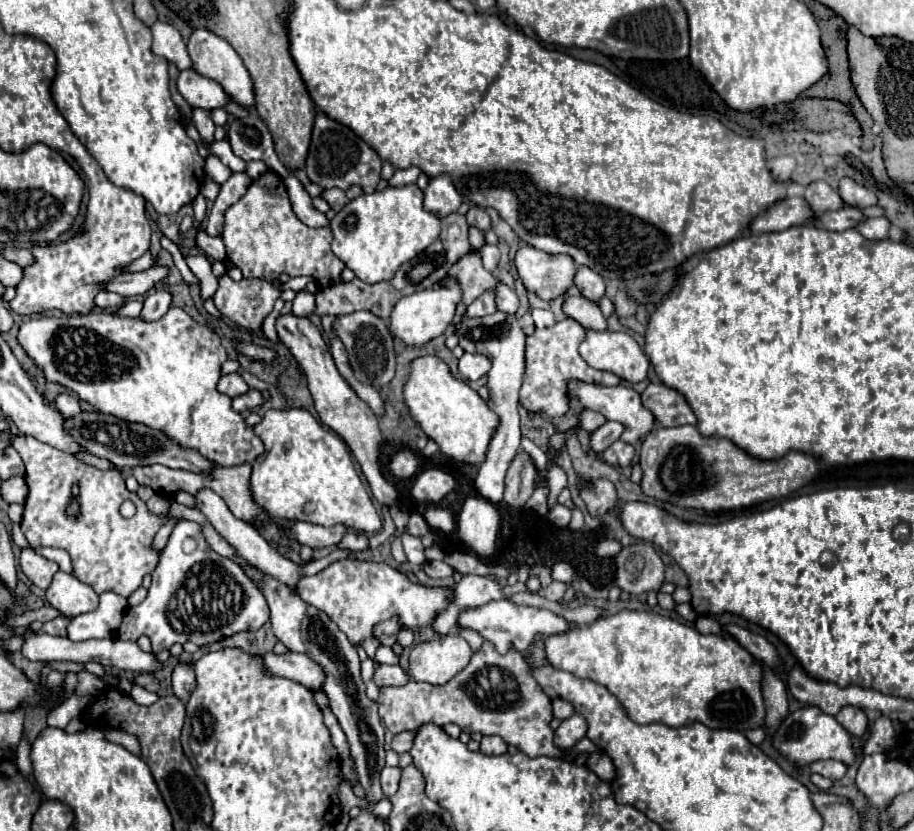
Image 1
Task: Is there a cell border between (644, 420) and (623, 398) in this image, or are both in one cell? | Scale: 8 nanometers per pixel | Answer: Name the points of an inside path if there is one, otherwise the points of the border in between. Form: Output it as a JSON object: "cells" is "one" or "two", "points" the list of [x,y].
{"cells":"one","points":[[634,424]]}

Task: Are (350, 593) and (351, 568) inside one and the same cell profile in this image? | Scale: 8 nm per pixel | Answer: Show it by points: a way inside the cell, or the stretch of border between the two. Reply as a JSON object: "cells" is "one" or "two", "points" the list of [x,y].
{"cells":"one","points":[[358,580]]}

